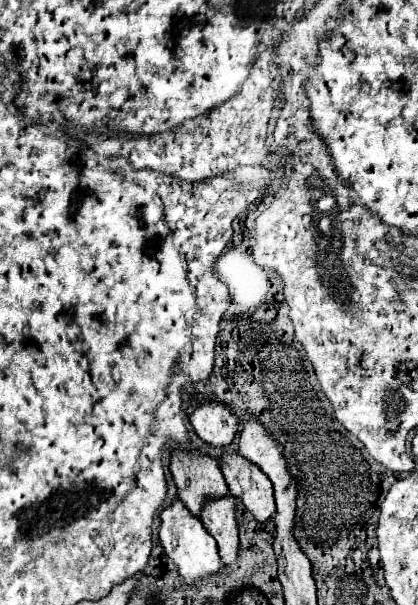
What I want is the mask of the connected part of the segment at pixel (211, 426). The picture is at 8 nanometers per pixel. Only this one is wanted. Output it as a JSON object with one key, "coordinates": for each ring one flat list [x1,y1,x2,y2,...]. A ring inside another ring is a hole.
{"coordinates":[[210,402,204,406,198,406,190,414,190,422,194,426,194,432,210,446,214,448,228,448,236,430,238,430,238,420,230,412,230,408]]}

